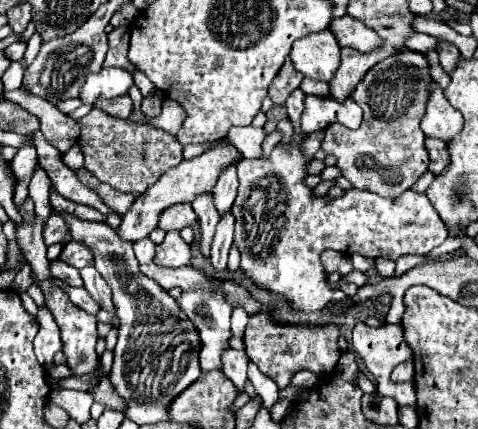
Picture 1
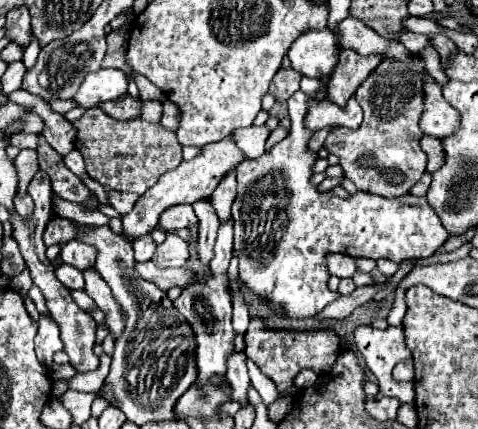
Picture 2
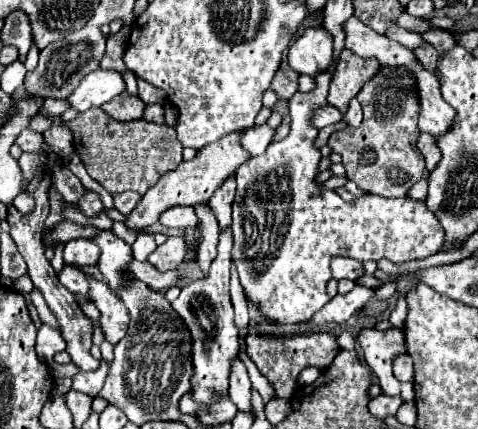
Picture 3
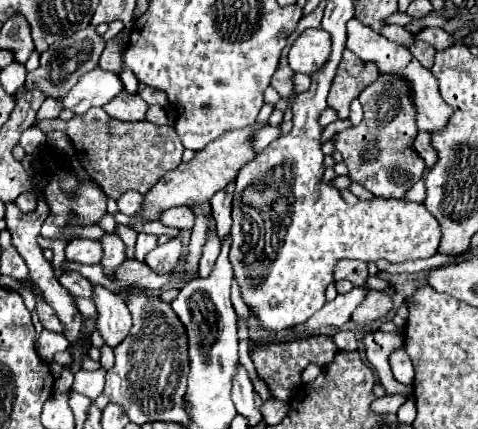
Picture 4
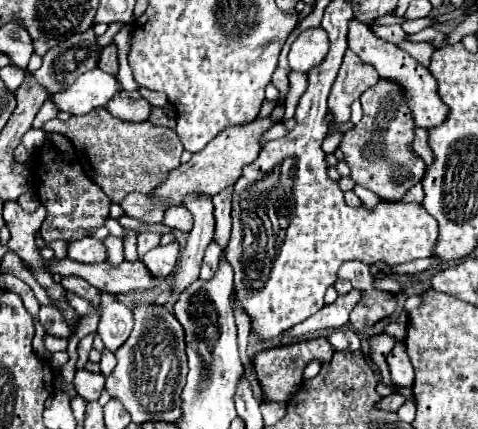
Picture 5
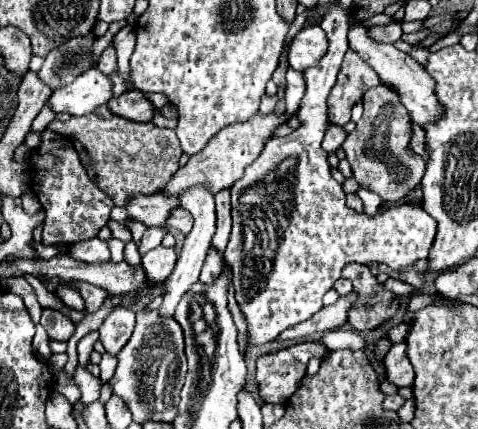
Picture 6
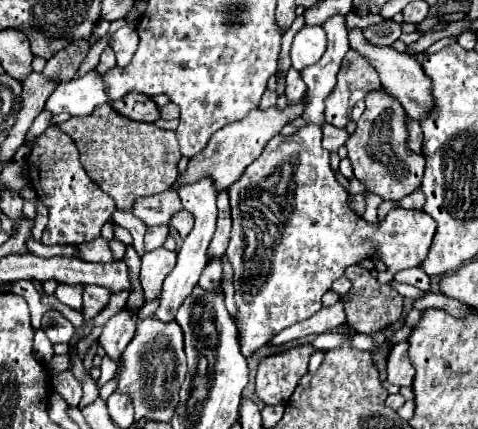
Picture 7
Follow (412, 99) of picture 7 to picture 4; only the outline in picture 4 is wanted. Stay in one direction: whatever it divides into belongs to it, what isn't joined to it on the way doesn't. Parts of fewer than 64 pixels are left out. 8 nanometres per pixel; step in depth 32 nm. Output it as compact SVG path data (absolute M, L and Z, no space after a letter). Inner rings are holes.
M358 18L348 20L346 24L348 28L348 40L346 40L346 48L352 50L356 56L360 56L362 60L372 60L378 64L380 72L400 72L400 76L404 76L410 84L412 84L412 94L416 100L416 108L418 108L418 130L426 130L426 132L440 132L452 118L452 108L448 108L448 104L442 100L440 92L438 92L438 80L434 78L434 74L430 70L426 70L412 54L408 48L404 48L398 42L390 42L384 36L380 36L378 32L374 32L372 28L364 26Z

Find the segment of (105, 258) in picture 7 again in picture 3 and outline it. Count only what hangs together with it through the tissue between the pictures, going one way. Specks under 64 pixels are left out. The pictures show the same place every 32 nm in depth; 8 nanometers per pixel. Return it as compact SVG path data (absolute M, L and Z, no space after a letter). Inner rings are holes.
M84 238L70 240L70 242L64 244L64 262L70 264L70 266L78 266L78 268L94 266L96 260L98 260L98 256L100 256L100 250L96 248L96 244L88 242Z

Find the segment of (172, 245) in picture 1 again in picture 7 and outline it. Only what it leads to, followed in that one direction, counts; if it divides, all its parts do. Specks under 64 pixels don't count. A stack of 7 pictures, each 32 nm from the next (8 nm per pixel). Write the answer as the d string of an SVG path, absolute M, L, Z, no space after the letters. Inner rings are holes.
M156 248L152 252L146 252L142 256L142 270L140 270L140 282L144 288L144 298L154 300L160 294L164 278L172 272L176 264L176 252L166 248Z

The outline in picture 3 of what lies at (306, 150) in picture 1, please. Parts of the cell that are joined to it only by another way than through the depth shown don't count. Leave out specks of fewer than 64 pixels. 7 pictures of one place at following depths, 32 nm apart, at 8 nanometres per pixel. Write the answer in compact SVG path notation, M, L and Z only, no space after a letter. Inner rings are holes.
M339 122L322 128L319 131L317 138L315 139L315 146L320 149L327 143L328 138L331 134L333 134L336 130L341 130L342 128L345 128L346 126L346 123Z

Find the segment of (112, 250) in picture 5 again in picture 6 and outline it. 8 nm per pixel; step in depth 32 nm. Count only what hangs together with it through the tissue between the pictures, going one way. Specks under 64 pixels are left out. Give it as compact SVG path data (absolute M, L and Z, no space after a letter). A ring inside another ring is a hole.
M110 238L108 242L108 250L110 250L110 262L122 262L122 252L124 252L124 242Z

